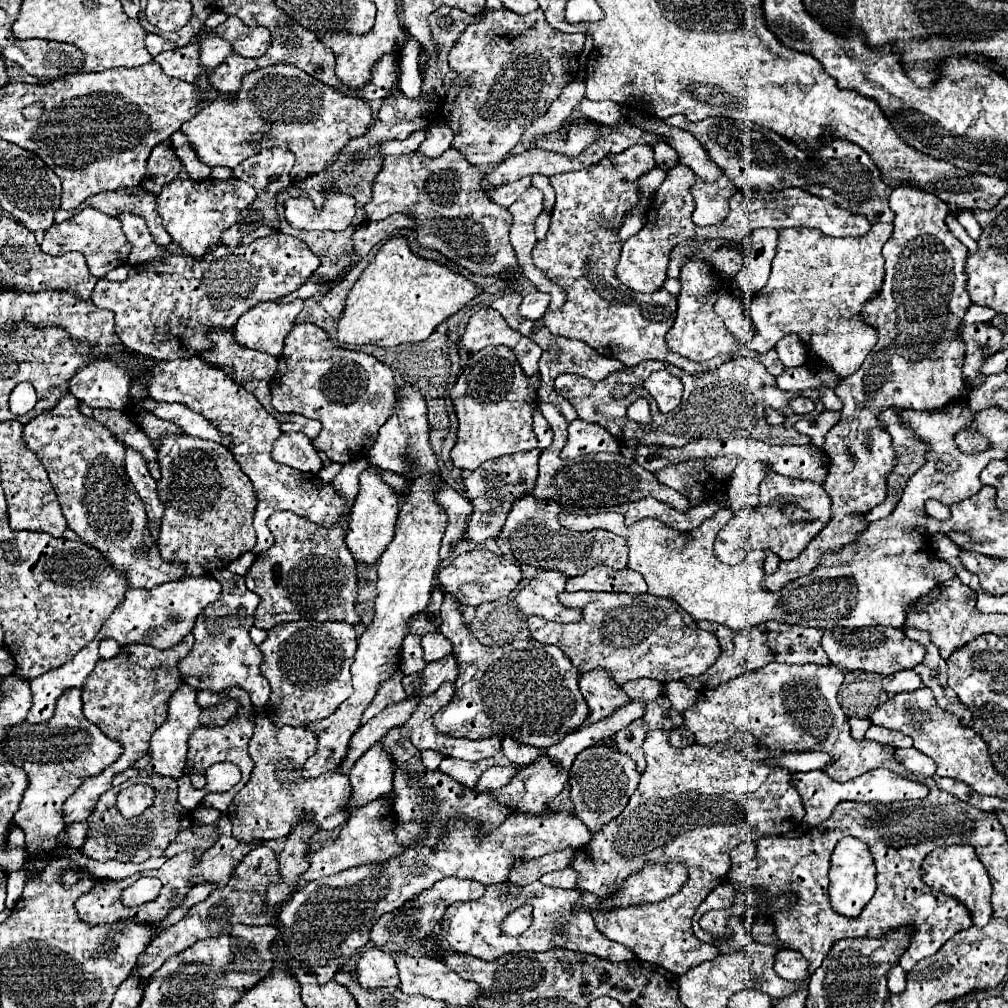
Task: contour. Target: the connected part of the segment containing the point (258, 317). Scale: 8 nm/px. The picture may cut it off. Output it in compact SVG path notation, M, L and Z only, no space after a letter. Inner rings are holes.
M293 300L289 304L259 304L235 324L233 338L239 346L269 352L279 358L283 352L283 340L289 334L289 328L293 328L301 308L303 300Z

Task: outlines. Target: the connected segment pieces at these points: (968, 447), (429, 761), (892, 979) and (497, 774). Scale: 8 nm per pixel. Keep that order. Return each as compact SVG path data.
M959 430L955 434L955 442L957 448L965 454L973 454L973 452L985 452L989 448L990 443L981 435L977 435L971 430Z
M423 750L421 754L423 754L423 764L425 764L425 768L429 768L429 770L437 770L437 768L439 768L439 762L443 760L443 756L441 756L439 752Z
M895 966L891 968L889 976L887 976L887 982L889 982L889 992L891 994L901 994L905 990L905 972L901 966Z
M491 766L489 770L485 770L481 774L481 778L477 780L475 788L477 790L497 790L505 784L509 784L509 780L517 774L517 768L501 768L501 766Z

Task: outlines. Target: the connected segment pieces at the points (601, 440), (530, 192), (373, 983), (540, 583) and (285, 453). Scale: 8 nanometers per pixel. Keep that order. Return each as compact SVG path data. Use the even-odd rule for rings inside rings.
M581 418L569 422L569 440L563 448L563 458L573 460L591 452L619 452L619 442L599 424L589 424Z
M529 186L525 190L525 194L509 208L513 212L513 226L511 226L511 246L517 254L517 260L523 268L523 276L527 276L537 290L551 294L551 304L549 310L559 310L565 300L567 294L565 290L555 284L553 280L549 280L531 260L531 250L537 242L535 236L535 218L543 212L543 196L541 190L537 190L535 186Z
M371 948L367 950L353 972L363 988L383 988L383 986L399 986L397 964L391 954Z
M555 570L539 572L539 576L527 582L517 594L517 604L521 612L527 616L539 614L545 616L547 620L557 620L557 622L579 620L581 612L567 610L557 600L557 594L565 590L565 580L567 578Z
M281 432L281 436L273 444L271 454L273 460L297 468L301 472L317 474L323 468L317 450L303 432Z

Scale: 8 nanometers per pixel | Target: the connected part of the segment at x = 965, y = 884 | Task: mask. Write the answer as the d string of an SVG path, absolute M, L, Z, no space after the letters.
M947 846L947 848L935 848L923 862L921 876L929 888L937 892L947 892L947 896L953 896L967 904L971 910L975 926L985 926L991 920L991 882L987 876L985 866L979 862L977 854L969 846Z

